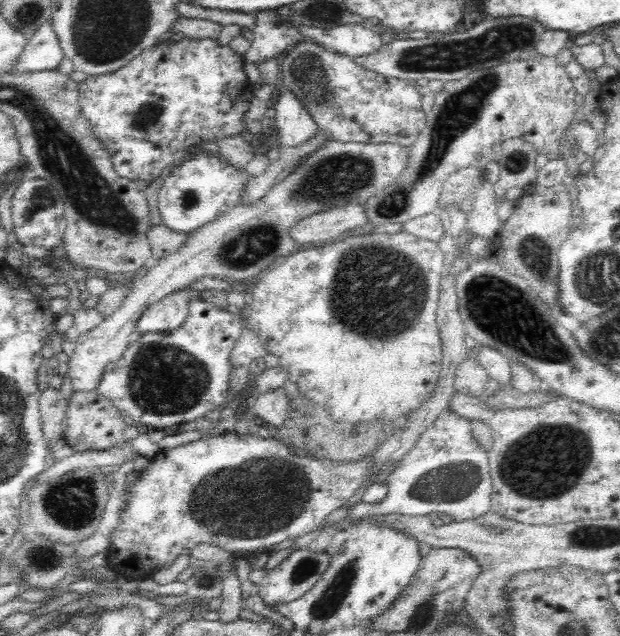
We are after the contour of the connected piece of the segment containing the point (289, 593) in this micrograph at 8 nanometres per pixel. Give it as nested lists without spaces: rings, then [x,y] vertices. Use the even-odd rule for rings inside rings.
[[[301,548],[293,551],[279,565],[267,570],[260,582],[258,594],[267,606],[291,603],[307,593],[323,575],[323,572],[330,566],[330,555],[325,553],[313,553],[308,548]]]

